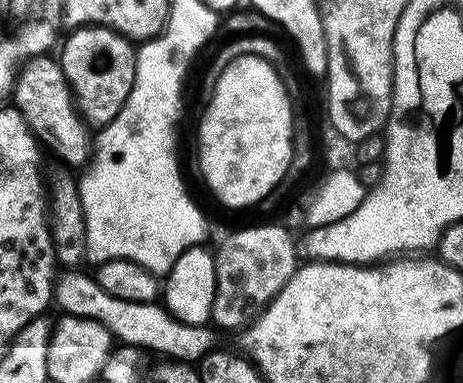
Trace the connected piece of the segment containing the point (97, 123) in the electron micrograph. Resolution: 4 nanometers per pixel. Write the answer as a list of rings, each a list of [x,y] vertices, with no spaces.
[[[90,24],[76,27],[73,34],[65,42],[65,51],[59,54],[61,71],[65,73],[65,78],[69,82],[69,88],[73,92],[78,110],[81,111],[82,118],[90,127],[100,128],[106,126],[123,108],[127,96],[133,87],[135,80],[135,46],[130,39],[117,30],[112,30],[109,26],[98,26]]]

